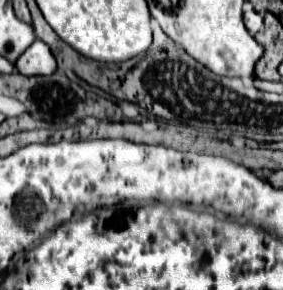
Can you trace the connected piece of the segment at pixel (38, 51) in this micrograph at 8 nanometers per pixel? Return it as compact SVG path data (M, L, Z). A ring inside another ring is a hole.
M39 39L17 59L17 71L25 77L53 75L55 69L55 57L51 57L49 47Z

